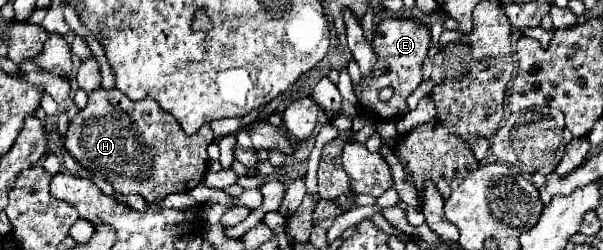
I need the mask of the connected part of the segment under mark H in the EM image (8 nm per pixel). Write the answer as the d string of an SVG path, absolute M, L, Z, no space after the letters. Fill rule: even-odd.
M96 89L88 95L88 103L84 109L68 125L68 133L64 135L64 149L90 173L106 177L114 191L122 195L142 195L148 203L156 201L154 189L162 189L164 197L170 193L192 191L198 187L208 171L208 155L206 147L214 141L212 129L204 125L198 133L186 135L176 119L166 111L156 107L154 99L130 101L124 93L116 89ZM124 161L152 161L150 171L142 171L140 175L130 175L128 165Z

